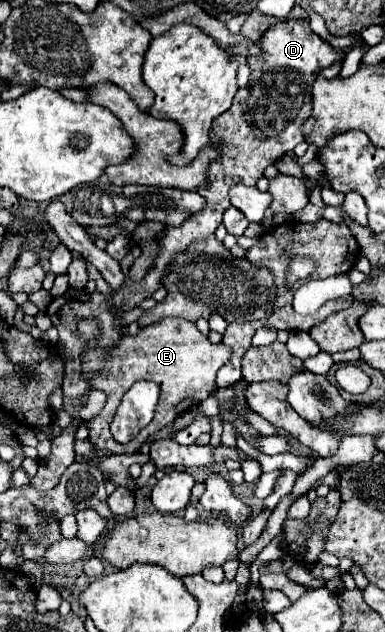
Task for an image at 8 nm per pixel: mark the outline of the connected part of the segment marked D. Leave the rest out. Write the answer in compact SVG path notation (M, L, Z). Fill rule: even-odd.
M298 18L282 20L270 26L262 34L260 46L264 52L256 58L248 58L248 66L252 70L248 86L238 90L232 106L222 116L214 118L212 124L212 132L216 134L212 142L218 142L220 138L224 142L224 152L216 162L210 164L210 188L198 190L206 198L206 210L202 210L202 214L194 214L190 222L184 222L178 228L168 228L166 238L160 242L166 250L172 244L174 252L184 252L196 240L212 236L222 224L222 210L230 206L228 190L234 184L256 184L270 164L292 152L296 144L304 140L300 134L300 124L312 112L312 84L318 72L342 60L352 48L360 48L362 42L356 40L350 48L336 50L312 32L306 18Z

